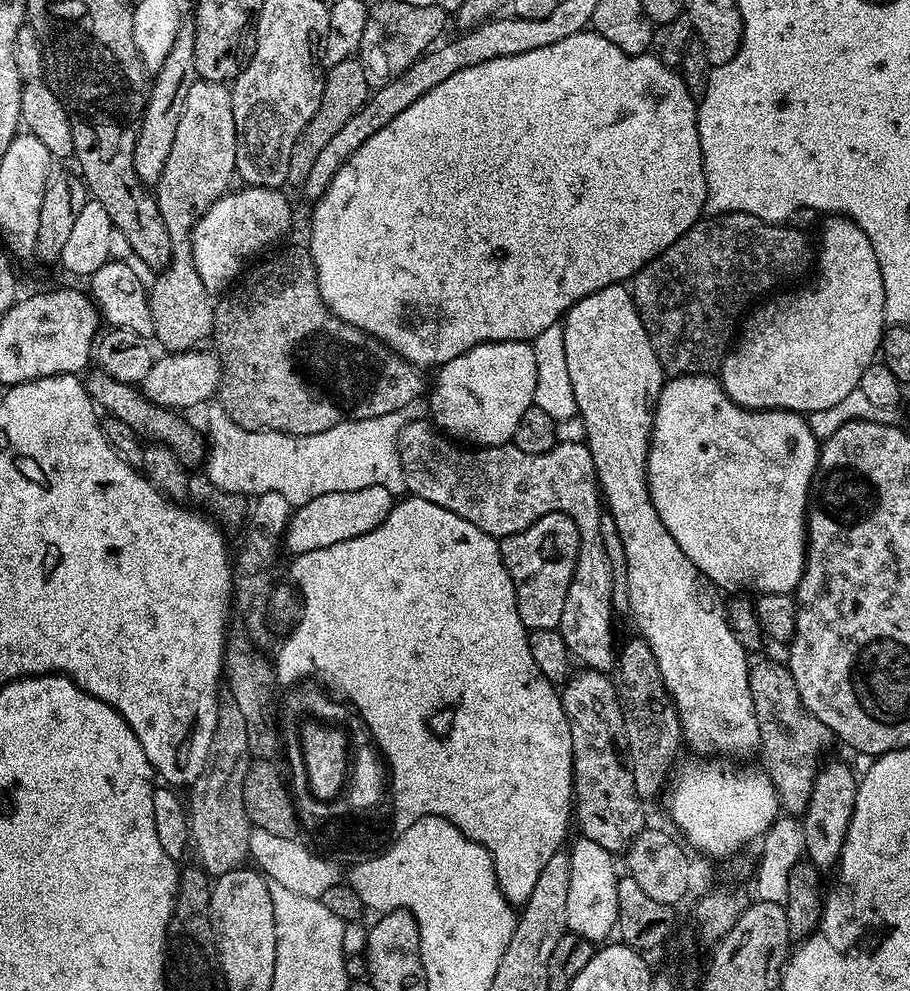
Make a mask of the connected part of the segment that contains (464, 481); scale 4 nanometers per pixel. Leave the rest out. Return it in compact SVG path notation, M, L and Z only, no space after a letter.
M409 419L398 438L400 465L404 475L403 487L409 488L407 491L411 495L426 498L426 502L434 502L458 514L458 518L474 522L478 530L497 538L526 530L526 526L548 512L561 512L574 518L580 535L580 557L576 563L576 573L570 582L570 590L566 594L566 610L562 610L558 631L581 665L595 668L597 672L611 673L618 664L618 648L617 645L612 645L612 575L600 533L602 496L598 491L596 467L590 458L587 443L580 441L579 444L576 440L568 440L565 444L564 441L558 442L546 454L526 454L526 450L518 450L518 446L510 442L491 446L461 446L425 420Z

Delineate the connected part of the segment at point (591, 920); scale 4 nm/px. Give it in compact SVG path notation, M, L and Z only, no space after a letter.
M576 838L568 852L570 858L570 898L566 898L568 931L577 932L582 938L604 942L613 935L618 924L618 871L613 853L598 842Z

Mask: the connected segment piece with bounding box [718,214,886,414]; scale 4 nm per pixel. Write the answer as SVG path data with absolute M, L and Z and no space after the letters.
M832 214L825 220L828 221L824 229L823 224L819 229L820 248L818 244L814 256L816 281L797 296L765 299L761 308L753 307L752 317L750 312L739 329L734 350L729 351L720 363L720 384L738 406L753 412L779 410L809 414L826 410L841 402L851 391L859 389L862 374L877 359L886 327L886 290L882 286L882 270L874 255L874 246L870 246L870 238L866 238L864 231L848 217Z

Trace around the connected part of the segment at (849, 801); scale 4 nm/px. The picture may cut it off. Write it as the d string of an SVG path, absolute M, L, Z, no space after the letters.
M836 764L833 768L825 767L816 777L816 786L812 798L802 817L805 834L804 851L807 859L815 864L817 869L825 870L837 863L844 839L850 826L852 807L856 801L857 777L842 765Z

